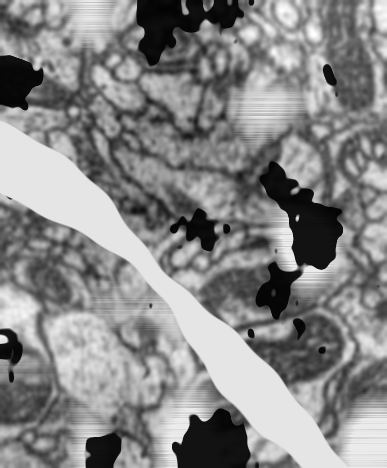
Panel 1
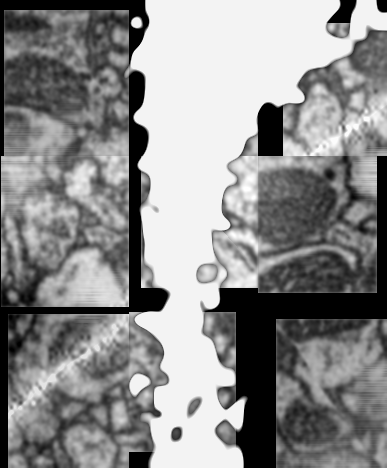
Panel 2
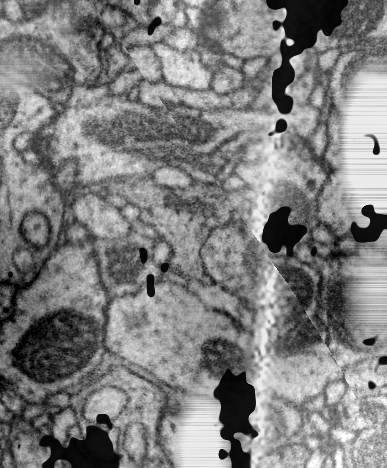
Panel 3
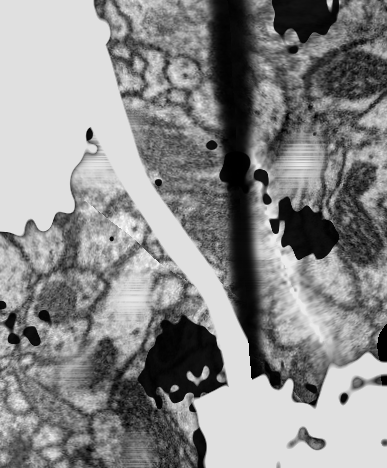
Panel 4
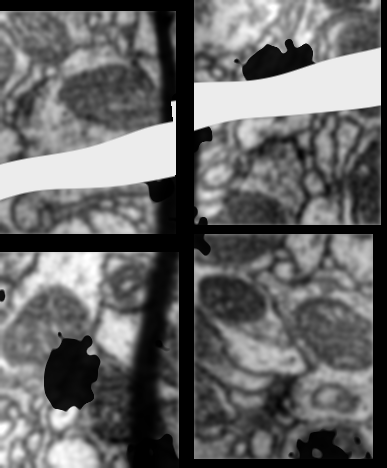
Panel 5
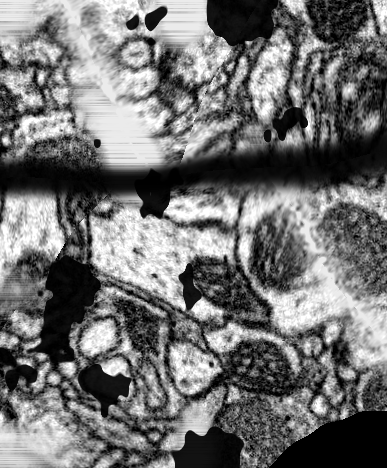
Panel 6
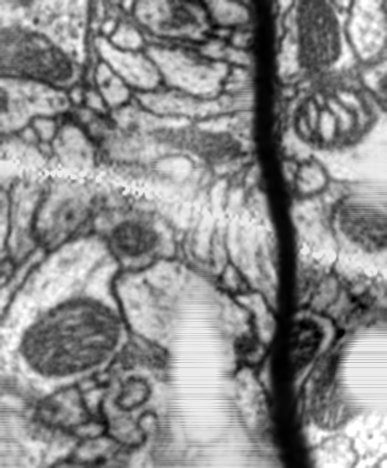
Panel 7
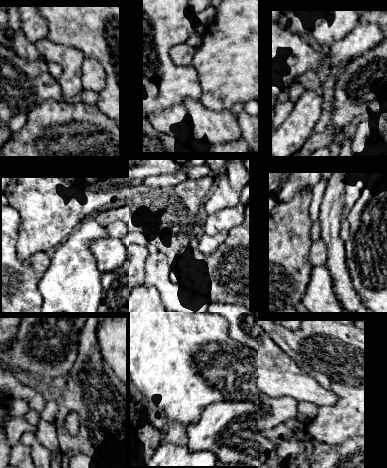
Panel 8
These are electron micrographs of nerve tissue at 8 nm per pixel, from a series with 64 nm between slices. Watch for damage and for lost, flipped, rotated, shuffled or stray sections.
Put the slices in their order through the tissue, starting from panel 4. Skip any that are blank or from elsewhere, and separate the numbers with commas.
4, 8, 5, 6, 3, 2, 7, 1

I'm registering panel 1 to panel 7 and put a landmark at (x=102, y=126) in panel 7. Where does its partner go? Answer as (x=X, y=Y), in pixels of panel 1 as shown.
(x=91, y=147)

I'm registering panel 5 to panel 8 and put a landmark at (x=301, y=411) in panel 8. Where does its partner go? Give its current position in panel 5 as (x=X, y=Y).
(x=278, y=386)

